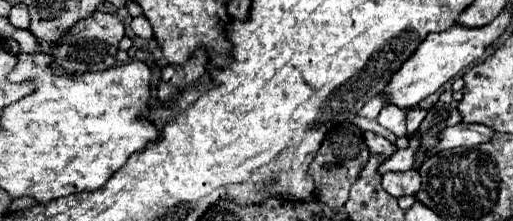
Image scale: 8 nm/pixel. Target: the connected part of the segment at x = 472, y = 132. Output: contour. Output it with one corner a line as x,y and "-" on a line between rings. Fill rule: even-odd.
456,124
452,128
446,128
442,132
442,136
438,136
438,144
434,148
430,148
430,156
442,152
442,150
450,150
456,146
476,146
482,144
486,140
490,140
494,136
494,130
482,124

